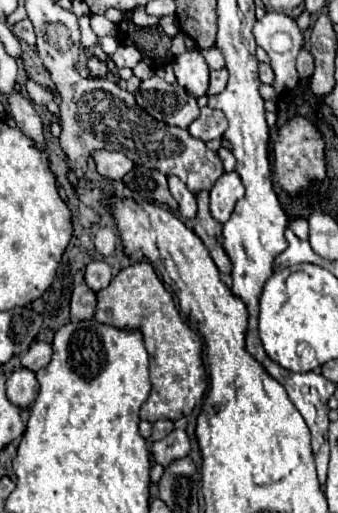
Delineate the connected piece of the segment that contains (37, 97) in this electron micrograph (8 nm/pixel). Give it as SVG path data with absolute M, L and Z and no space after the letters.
M33 78L27 80L25 90L29 92L29 96L31 96L31 100L33 100L35 104L47 104L47 102L51 100L51 94L49 94L45 88L41 88Z

